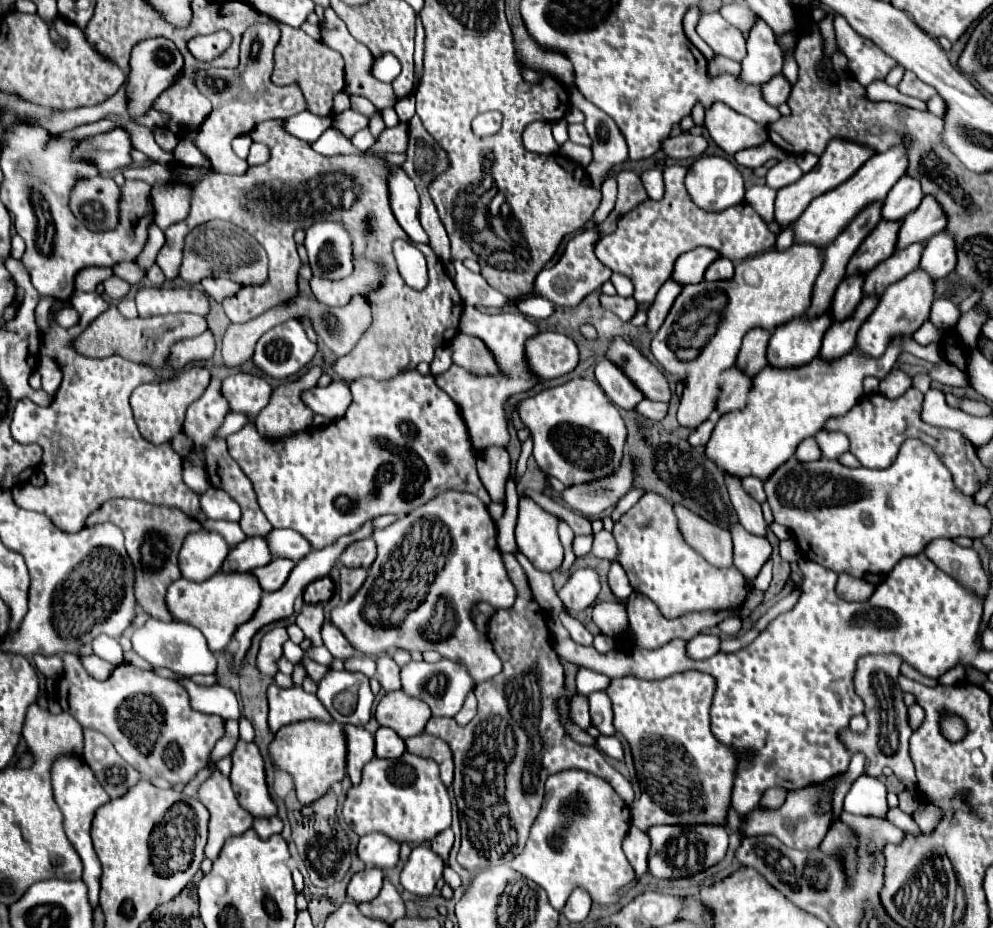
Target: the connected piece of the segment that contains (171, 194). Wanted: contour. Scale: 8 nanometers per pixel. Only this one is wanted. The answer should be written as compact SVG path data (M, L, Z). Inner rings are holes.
M186 184L154 186L152 200L156 210L156 226L164 232L168 226L176 224L176 220L185 220L190 211L191 198L192 190Z

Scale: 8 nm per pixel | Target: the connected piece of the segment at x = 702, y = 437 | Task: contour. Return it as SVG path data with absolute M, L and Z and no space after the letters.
M706 420L706 422L702 422L702 424L700 424L692 434L690 434L688 442L690 442L690 444L694 444L694 446L704 446L704 444L710 440L712 430L714 430L714 422Z

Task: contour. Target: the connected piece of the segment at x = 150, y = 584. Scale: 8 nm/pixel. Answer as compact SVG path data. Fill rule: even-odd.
M112 498L104 502L104 506L86 518L86 526L94 526L98 522L116 524L126 536L126 550L136 568L136 600L140 608L144 608L152 618L170 622L172 614L166 608L166 588L182 576L178 568L178 552L182 548L182 540L186 534L196 532L200 524L178 508L156 506L134 498Z

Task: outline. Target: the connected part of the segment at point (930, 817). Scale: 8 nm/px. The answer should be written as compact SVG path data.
M920 804L918 810L912 814L914 822L920 826L922 832L930 832L936 828L936 822L942 818L942 812L932 804Z

